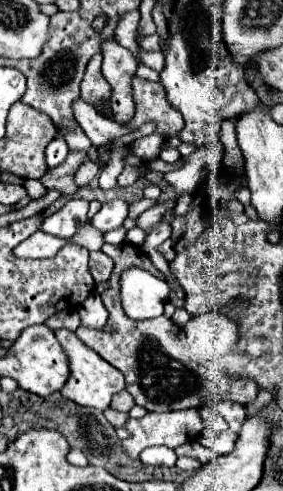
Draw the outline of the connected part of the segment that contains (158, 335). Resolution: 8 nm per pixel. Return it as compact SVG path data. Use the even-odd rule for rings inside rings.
M104 243L102 251L112 257L114 269L108 279L108 289L102 293L102 303L108 309L108 325L106 329L92 329L92 327L78 327L76 335L84 345L94 349L100 357L104 357L112 367L122 371L126 377L126 391L134 397L138 405L148 411L172 411L172 409L188 409L188 407L204 407L218 399L232 399L241 405L246 405L256 399L258 383L250 377L237 378L232 383L225 376L218 365L219 359L204 359L198 355L186 339L184 327L193 317L184 308L177 308L171 317L156 317L148 321L132 321L124 315L120 307L118 295L118 277L124 267L138 265L150 271L156 277L164 277L162 271L154 267L154 263L142 253L140 247L132 243L122 245L108 245Z

